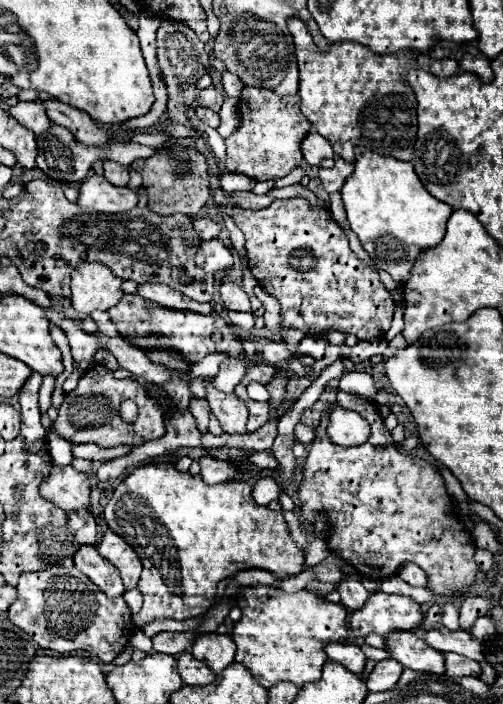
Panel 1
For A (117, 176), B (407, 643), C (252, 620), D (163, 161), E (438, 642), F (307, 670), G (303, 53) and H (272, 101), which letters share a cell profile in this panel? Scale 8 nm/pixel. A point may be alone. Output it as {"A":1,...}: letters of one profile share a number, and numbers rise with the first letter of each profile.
{"A":1,"B":2,"C":3,"D":4,"E":5,"F":3,"G":6,"H":7}

